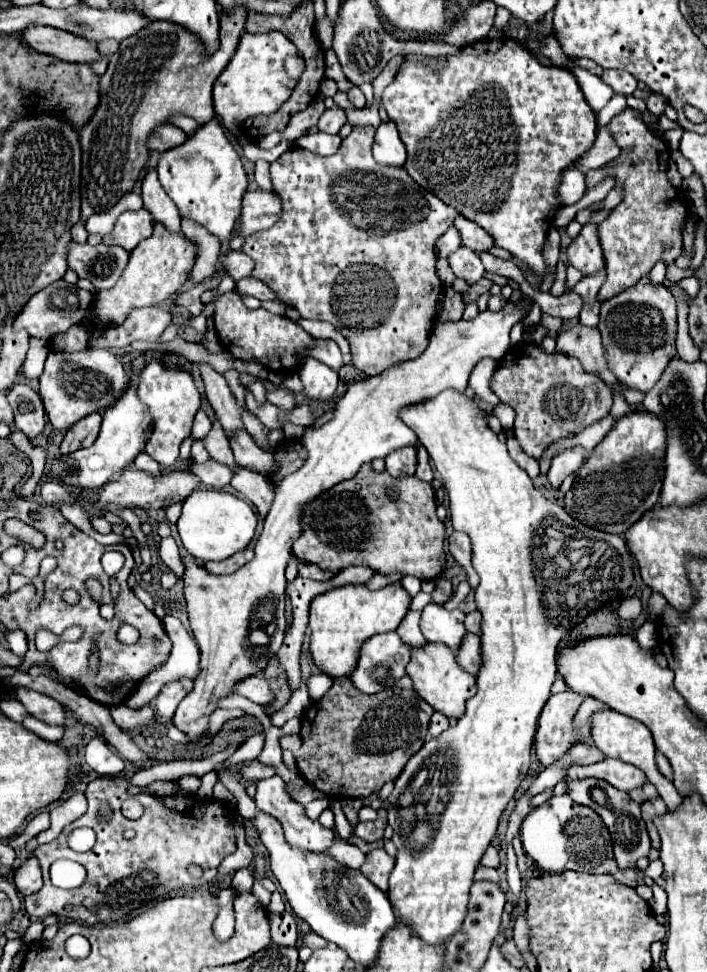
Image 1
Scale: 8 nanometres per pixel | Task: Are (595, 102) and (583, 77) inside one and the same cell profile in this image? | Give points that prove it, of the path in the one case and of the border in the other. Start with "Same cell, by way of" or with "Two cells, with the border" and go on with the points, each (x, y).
Same cell, by way of (592, 89)

